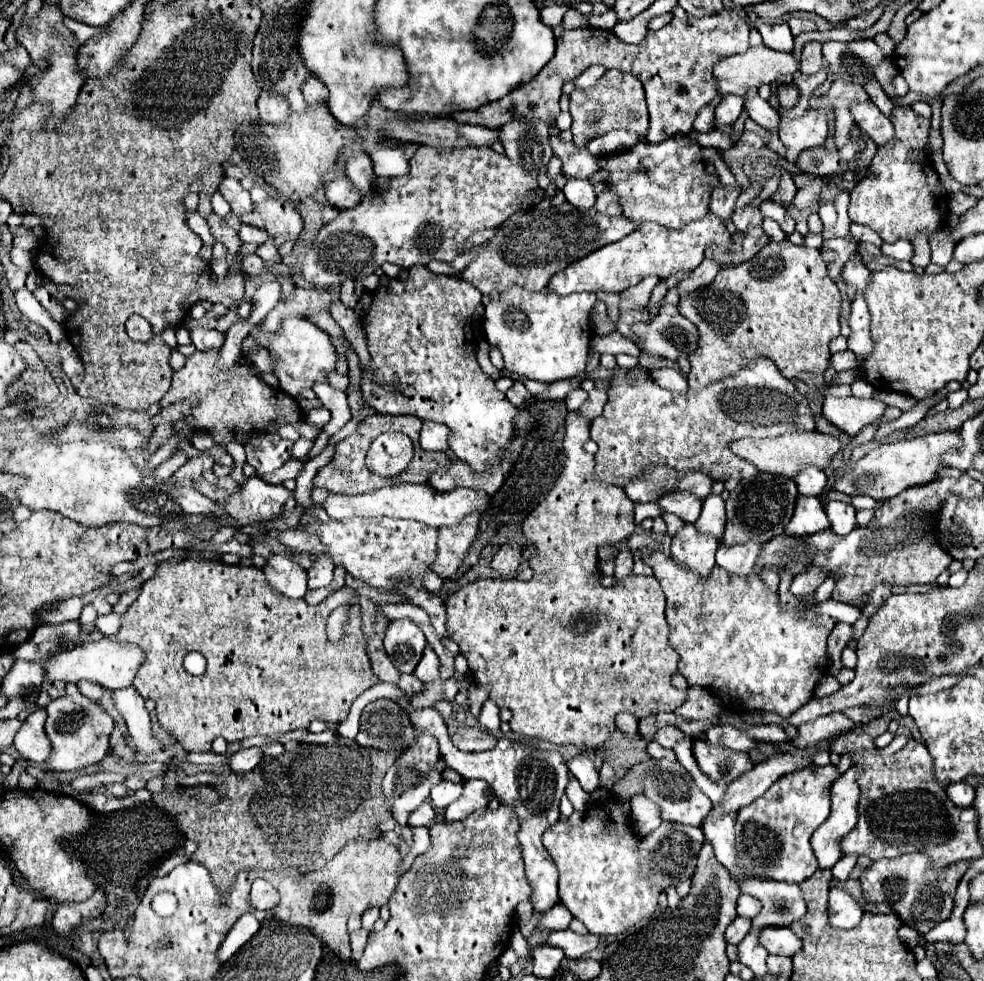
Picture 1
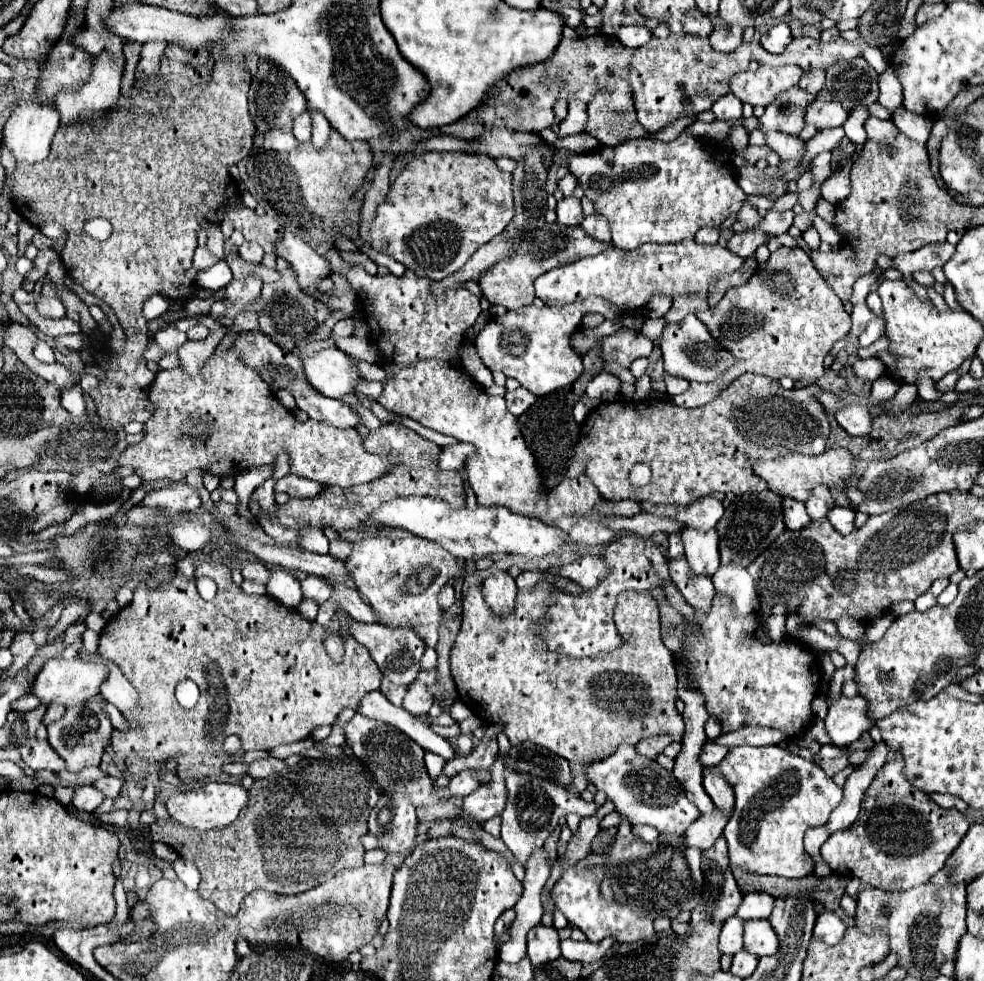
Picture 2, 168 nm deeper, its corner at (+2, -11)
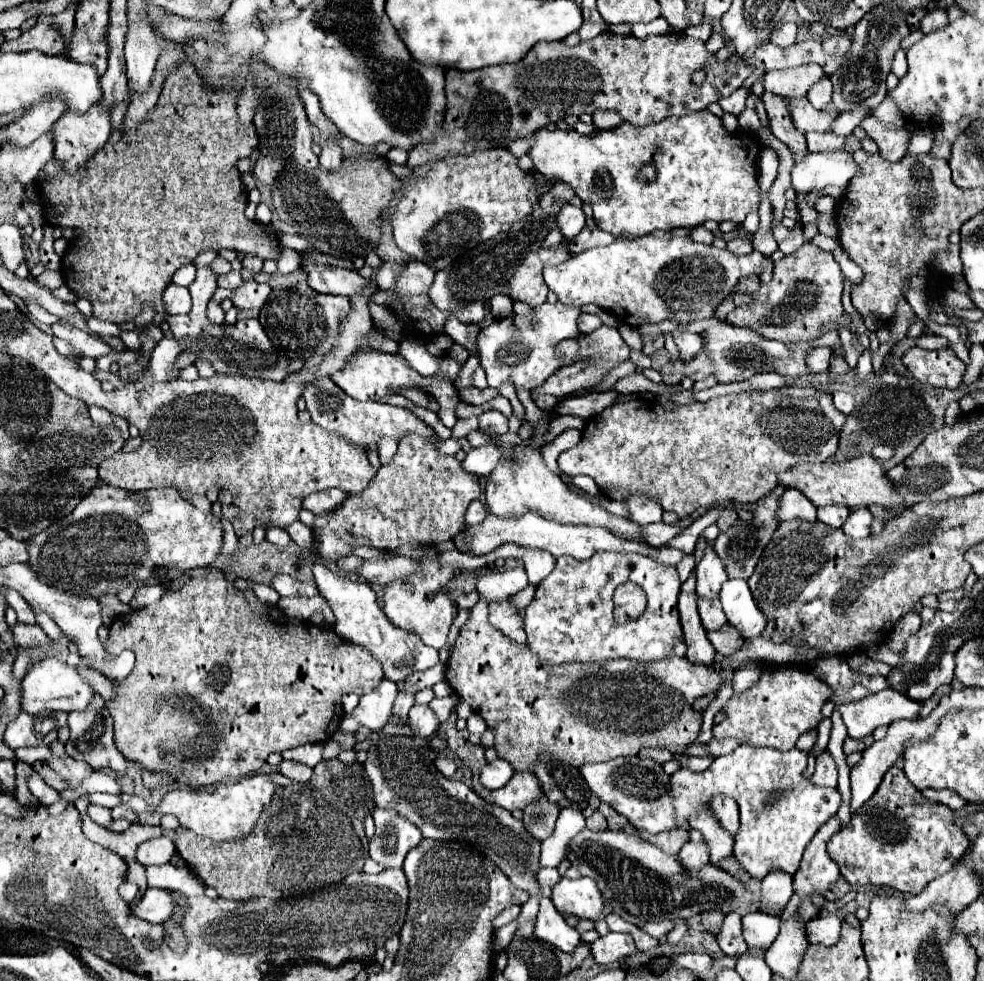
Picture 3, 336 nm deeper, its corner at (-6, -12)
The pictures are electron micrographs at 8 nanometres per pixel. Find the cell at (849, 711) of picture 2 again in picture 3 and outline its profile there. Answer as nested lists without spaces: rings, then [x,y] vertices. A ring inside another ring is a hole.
[[[887,688],[859,702],[839,706],[839,712],[847,726],[849,738],[861,740],[877,726],[889,726],[901,718],[915,718],[919,714],[919,706],[921,702],[909,700],[905,694]]]

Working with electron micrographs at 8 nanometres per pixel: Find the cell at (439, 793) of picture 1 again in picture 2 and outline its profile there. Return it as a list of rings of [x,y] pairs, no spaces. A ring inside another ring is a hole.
[[[465,769],[461,773],[457,773],[451,783],[447,785],[447,789],[441,791],[441,797],[467,797],[469,793],[473,793],[481,783],[475,781],[475,771],[477,769]]]

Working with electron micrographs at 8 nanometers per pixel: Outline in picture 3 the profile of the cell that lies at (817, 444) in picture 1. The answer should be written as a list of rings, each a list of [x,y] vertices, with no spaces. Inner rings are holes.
[[[857,456],[855,460],[845,460],[841,464],[837,462],[823,462],[823,464],[797,464],[785,472],[781,472],[779,476],[779,484],[783,488],[797,488],[799,492],[803,492],[815,506],[827,506],[827,504],[845,504],[849,508],[867,508],[871,504],[883,506],[885,510],[889,510],[891,514],[899,514],[903,510],[903,502],[901,498],[895,494],[893,484],[887,480],[885,472],[881,470],[879,462],[873,456]]]

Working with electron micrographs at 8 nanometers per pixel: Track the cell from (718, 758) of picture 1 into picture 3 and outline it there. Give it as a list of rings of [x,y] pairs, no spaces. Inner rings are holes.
[[[715,796],[711,800],[711,808],[717,816],[717,820],[721,822],[721,826],[735,834],[737,828],[739,828],[739,808],[737,808],[737,802],[733,798],[727,798],[727,796]]]

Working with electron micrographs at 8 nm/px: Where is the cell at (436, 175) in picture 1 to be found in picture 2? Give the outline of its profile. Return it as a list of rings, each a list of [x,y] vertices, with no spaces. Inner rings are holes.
[[[451,151],[451,153],[423,153],[423,155],[417,155],[413,157],[407,167],[397,175],[397,179],[391,183],[391,189],[389,189],[389,195],[385,199],[385,203],[379,205],[377,209],[377,217],[375,221],[371,223],[371,251],[381,251],[381,253],[387,253],[391,255],[393,259],[397,259],[399,263],[403,263],[407,269],[419,273],[421,277],[427,277],[427,279],[433,279],[433,281],[439,281],[447,275],[451,275],[453,271],[457,271],[459,267],[463,267],[467,263],[467,259],[483,245],[483,243],[489,243],[495,235],[499,235],[511,221],[511,217],[515,215],[515,205],[513,205],[513,191],[511,191],[511,173],[505,173],[501,171],[495,161],[489,157],[489,155],[483,155],[483,153],[465,153],[465,151]]]

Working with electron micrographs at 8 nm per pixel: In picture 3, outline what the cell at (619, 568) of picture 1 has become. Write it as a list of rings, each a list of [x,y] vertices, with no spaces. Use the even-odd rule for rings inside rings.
[[[601,552],[583,562],[561,556],[553,572],[537,586],[535,598],[525,610],[527,644],[547,664],[603,662],[611,658],[661,660],[671,654],[683,634],[677,616],[679,590],[681,580],[677,568],[643,554]],[[623,582],[635,582],[645,590],[647,622],[631,622],[631,626],[619,626],[615,622],[613,592]]]

